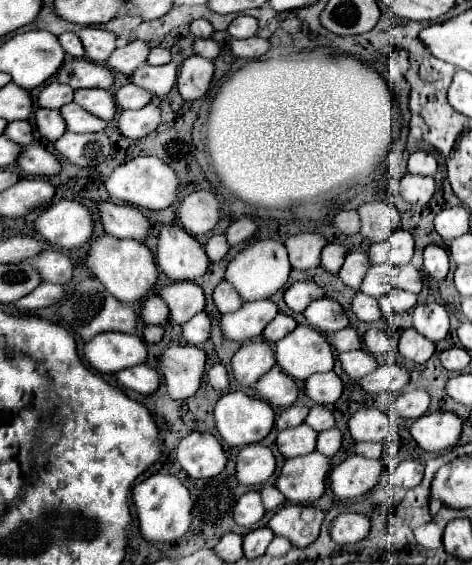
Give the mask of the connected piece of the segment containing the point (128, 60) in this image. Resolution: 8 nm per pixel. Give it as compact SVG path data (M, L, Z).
M134 40L130 42L128 46L124 48L116 48L112 52L112 56L108 58L108 68L112 70L118 70L118 72L124 72L124 74L132 74L138 66L142 66L148 58L148 52L150 52L150 46L142 40Z

